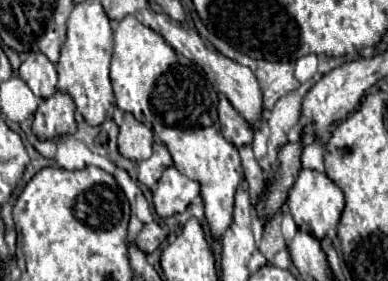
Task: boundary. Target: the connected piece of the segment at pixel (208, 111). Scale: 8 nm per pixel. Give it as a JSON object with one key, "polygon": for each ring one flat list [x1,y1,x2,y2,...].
{"polygon":[[125,16,115,30,109,76,117,108,131,112,139,122,149,126,169,148,175,168,201,184,209,232,213,238,221,238,233,224,235,192,243,182,243,168,237,148,221,134,217,90,207,90,203,70,179,56,157,32,143,26,135,16]]}

